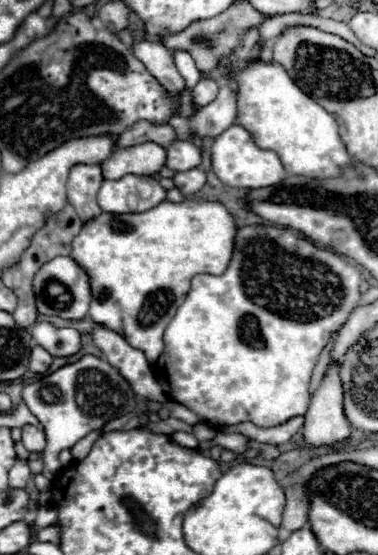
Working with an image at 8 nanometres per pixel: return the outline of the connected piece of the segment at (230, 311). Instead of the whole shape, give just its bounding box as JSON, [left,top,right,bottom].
[154,223,362,427]

